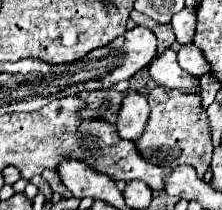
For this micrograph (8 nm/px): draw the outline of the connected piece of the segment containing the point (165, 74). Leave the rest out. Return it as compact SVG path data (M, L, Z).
M167 49L161 57L151 61L151 79L155 79L155 83L165 85L169 89L177 89L181 93L199 93L201 85L199 79L189 75L187 71L183 71L177 65L177 53Z

